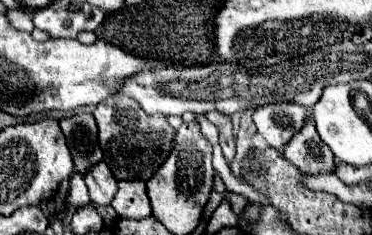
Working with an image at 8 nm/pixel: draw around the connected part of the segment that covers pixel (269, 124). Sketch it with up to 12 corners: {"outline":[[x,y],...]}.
{"outline":[[274,103],[254,111],[258,133],[278,151],[312,109]]}

